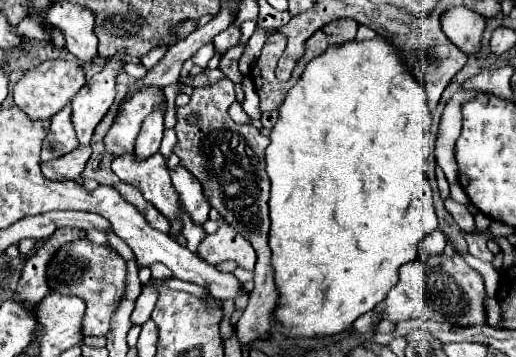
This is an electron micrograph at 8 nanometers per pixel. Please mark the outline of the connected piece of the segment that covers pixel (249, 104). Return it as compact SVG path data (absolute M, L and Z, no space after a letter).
M244 76L242 88L244 88L244 92L246 92L246 100L244 100L244 104L242 104L244 112L246 112L250 118L260 120L260 118L262 118L262 112L260 112L260 104L258 104L258 94L256 94L256 90L254 90L254 84L252 84L250 76Z

